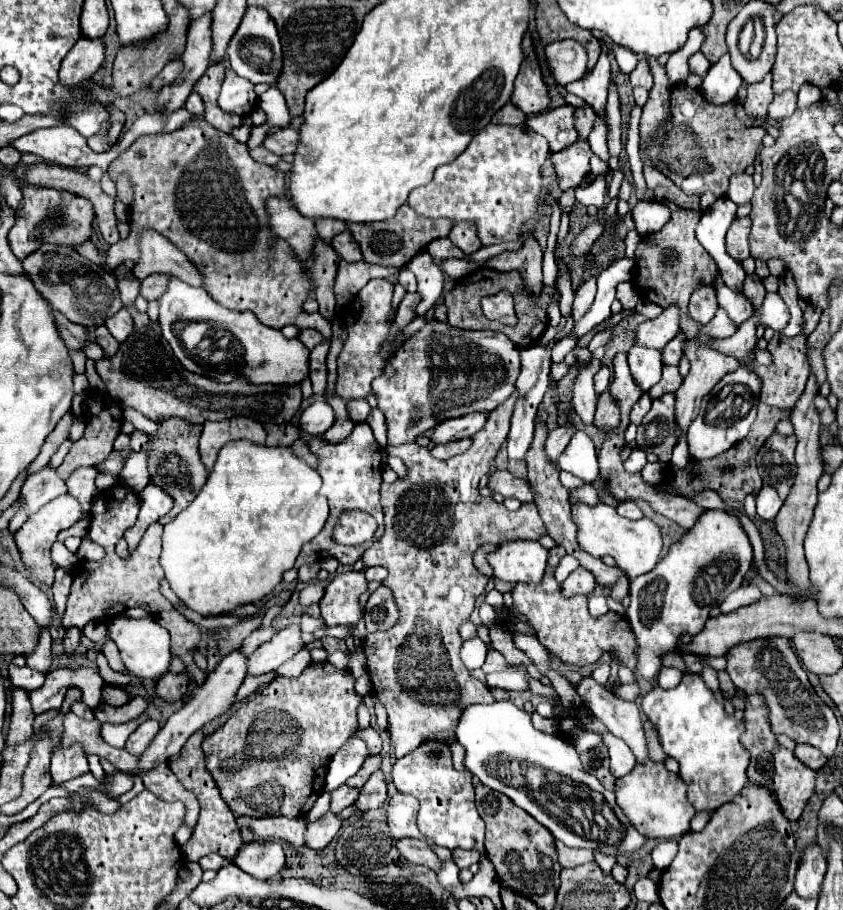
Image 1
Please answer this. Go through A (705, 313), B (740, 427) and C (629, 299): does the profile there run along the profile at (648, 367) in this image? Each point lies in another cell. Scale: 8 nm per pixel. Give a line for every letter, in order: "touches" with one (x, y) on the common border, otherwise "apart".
A: apart
B: apart
C: apart

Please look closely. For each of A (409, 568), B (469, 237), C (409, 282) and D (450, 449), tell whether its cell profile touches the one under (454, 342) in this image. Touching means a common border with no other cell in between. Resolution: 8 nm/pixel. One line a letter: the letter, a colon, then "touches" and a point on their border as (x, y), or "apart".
A: touches (502, 402)
B: apart
C: apart
D: apart

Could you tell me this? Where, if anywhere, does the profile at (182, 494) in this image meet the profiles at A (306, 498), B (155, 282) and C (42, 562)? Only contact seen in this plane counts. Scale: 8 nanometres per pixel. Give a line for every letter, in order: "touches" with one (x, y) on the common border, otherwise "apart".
A: touches (191, 501)
B: apart
C: apart

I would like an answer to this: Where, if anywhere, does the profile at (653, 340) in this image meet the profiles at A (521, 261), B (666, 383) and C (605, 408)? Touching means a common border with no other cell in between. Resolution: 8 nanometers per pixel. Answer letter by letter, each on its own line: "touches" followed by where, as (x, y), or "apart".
A: apart
B: apart
C: apart

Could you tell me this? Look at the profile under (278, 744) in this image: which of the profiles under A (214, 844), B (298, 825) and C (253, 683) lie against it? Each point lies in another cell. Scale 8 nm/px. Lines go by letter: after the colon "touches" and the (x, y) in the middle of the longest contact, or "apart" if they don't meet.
A: touches (213, 779)
B: touches (278, 815)
C: touches (268, 682)

